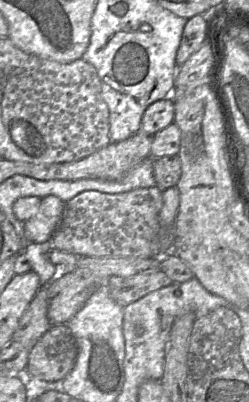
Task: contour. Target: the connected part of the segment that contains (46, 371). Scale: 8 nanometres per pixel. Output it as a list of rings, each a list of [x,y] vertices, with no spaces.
[[[67,323],[52,325],[29,350],[25,380],[60,383],[75,366],[78,346]]]

